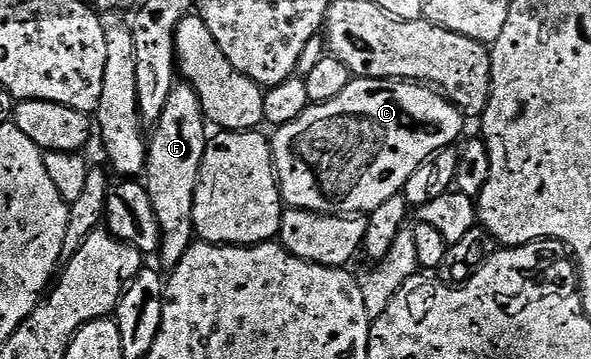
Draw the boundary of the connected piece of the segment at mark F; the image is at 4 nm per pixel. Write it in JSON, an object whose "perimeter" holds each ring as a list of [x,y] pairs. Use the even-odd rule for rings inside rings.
{"perimeter":[[[176,85],[169,93],[169,99],[166,101],[165,108],[161,111],[160,119],[154,124],[153,131],[156,132],[150,135],[150,142],[147,144],[146,186],[160,226],[158,256],[160,255],[161,261],[165,263],[165,268],[168,269],[178,266],[186,253],[186,249],[191,247],[194,242],[194,228],[192,226],[194,193],[198,185],[202,157],[206,153],[206,145],[210,138],[210,131],[207,131],[209,128],[206,126],[199,95],[192,90],[191,86],[183,86]]]}

